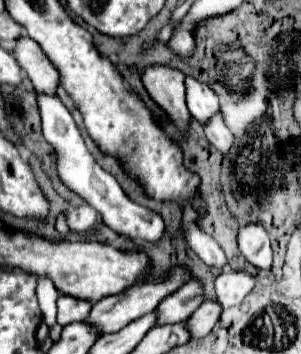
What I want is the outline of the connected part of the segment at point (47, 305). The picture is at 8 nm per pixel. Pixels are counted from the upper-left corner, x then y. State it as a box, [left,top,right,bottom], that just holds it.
[38,278,58,329]

